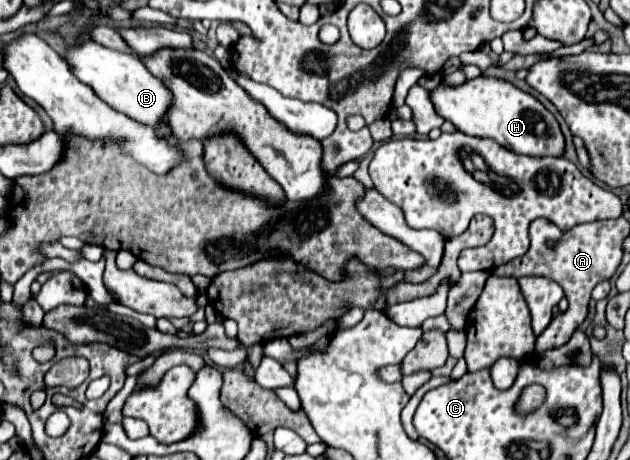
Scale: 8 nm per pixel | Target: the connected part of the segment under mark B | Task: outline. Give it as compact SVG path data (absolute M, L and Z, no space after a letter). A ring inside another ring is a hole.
M77 42L73 48L69 48L65 60L69 62L69 66L73 66L77 78L81 78L81 82L89 82L97 96L101 96L101 100L117 112L123 112L129 118L149 126L169 124L167 114L173 106L173 94L157 76L149 72L149 68L141 60L109 50L97 42Z

